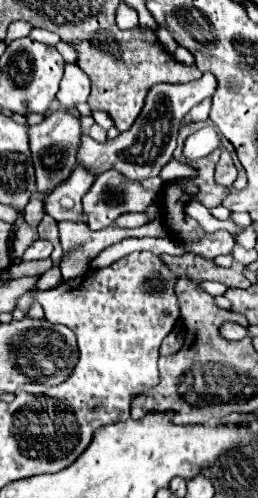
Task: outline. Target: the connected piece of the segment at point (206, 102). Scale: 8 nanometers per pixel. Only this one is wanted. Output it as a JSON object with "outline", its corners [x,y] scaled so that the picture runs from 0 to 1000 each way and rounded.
{"outline":[[[818,197],[791,199],[775,211],[760,211],[760,215],[729,227],[729,235],[713,235],[705,247],[729,247],[729,243],[798,243],[798,239],[806,239],[814,211],[822,211]]]}

